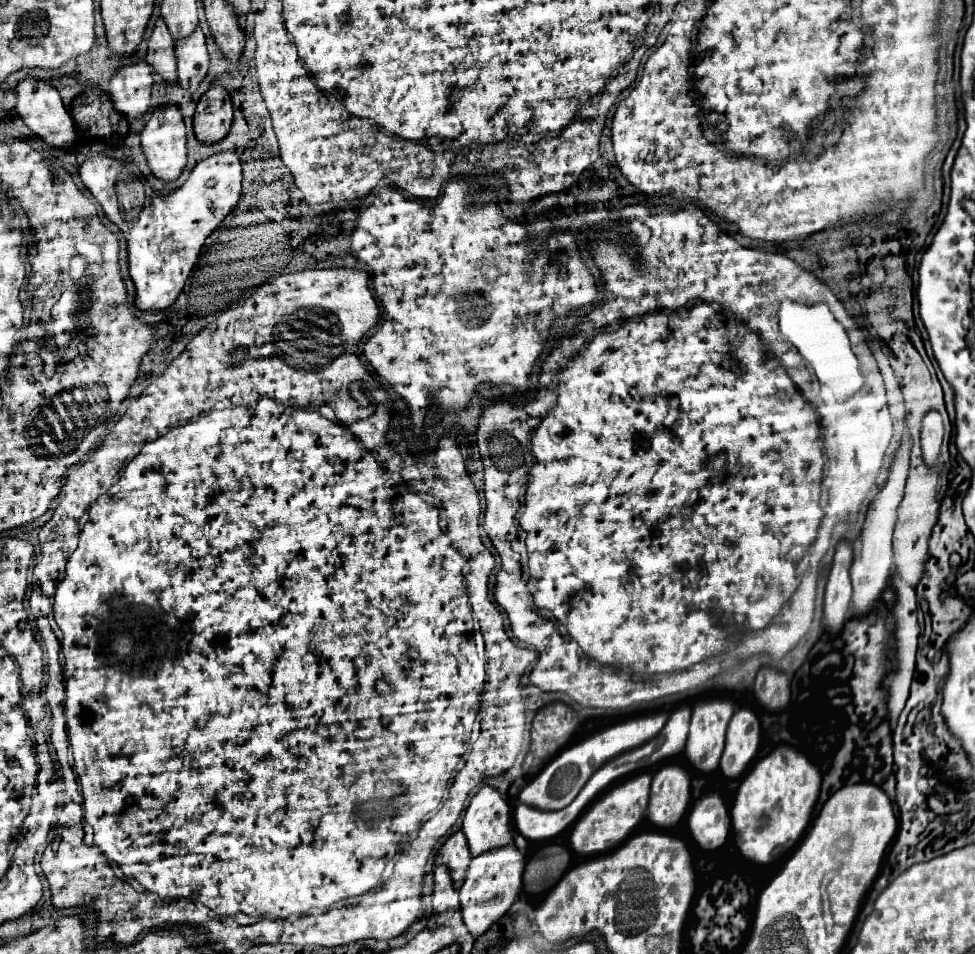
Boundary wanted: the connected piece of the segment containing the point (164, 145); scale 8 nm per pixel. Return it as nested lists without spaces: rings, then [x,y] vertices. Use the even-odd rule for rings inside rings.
[[[163,106],[151,114],[145,130],[141,132],[141,148],[151,168],[151,174],[165,182],[175,182],[187,166],[187,140],[185,140],[185,122],[177,106]]]

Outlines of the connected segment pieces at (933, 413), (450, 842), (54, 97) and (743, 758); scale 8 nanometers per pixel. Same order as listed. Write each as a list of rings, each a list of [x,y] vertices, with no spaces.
[[[929,410],[921,424],[921,450],[927,466],[933,466],[937,462],[941,440],[943,440],[941,414],[937,410]]]
[[[455,832],[453,836],[449,836],[447,842],[441,846],[441,850],[435,856],[435,866],[447,866],[449,868],[453,886],[457,890],[463,884],[469,862],[471,862],[471,854],[469,854],[467,840],[465,840],[463,832]]]
[[[27,78],[23,82],[17,84],[17,106],[15,106],[15,112],[19,114],[19,118],[27,124],[27,128],[43,138],[49,146],[53,148],[61,148],[61,150],[73,150],[77,146],[77,132],[75,132],[75,122],[71,120],[69,112],[65,110],[63,102],[61,102],[61,96],[59,92],[49,86],[47,82],[43,80],[37,80],[37,78]]]
[[[747,708],[737,710],[727,728],[727,744],[721,760],[721,772],[725,778],[737,778],[747,772],[757,754],[759,738],[761,724],[757,716]]]

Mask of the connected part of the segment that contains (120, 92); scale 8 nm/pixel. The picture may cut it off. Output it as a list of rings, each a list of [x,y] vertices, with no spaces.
[[[147,62],[121,68],[109,82],[109,96],[119,114],[129,120],[141,118],[149,110],[153,70]]]

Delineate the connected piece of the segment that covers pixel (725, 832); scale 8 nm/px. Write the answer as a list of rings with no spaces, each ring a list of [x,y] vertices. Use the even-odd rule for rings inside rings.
[[[709,794],[701,798],[689,812],[689,830],[701,850],[713,852],[721,848],[729,836],[731,820],[721,796]]]

